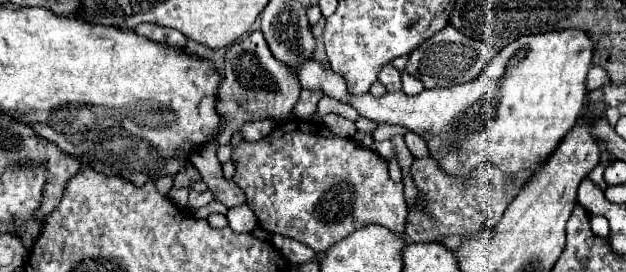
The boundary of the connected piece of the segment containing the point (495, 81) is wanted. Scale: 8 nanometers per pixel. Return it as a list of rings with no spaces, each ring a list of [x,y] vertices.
[[[559,30],[535,36],[521,36],[519,40],[511,42],[501,52],[497,52],[497,56],[487,62],[477,80],[455,84],[449,88],[423,90],[417,96],[407,96],[405,92],[399,90],[387,92],[385,96],[379,98],[375,98],[371,92],[351,94],[345,78],[339,72],[329,70],[323,62],[319,62],[313,56],[303,60],[299,66],[291,66],[289,70],[297,76],[299,86],[303,90],[319,90],[325,96],[351,104],[363,118],[369,118],[373,122],[401,124],[407,130],[419,134],[427,144],[429,156],[437,160],[439,168],[443,168],[445,174],[453,178],[467,178],[477,166],[485,162],[495,164],[507,176],[515,176],[521,170],[533,170],[539,164],[543,164],[555,152],[563,136],[571,130],[571,126],[579,120],[581,112],[585,110],[587,104],[585,76],[591,68],[591,58],[593,58],[593,42],[581,30]]]

